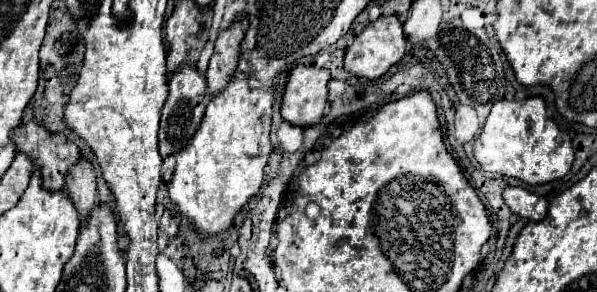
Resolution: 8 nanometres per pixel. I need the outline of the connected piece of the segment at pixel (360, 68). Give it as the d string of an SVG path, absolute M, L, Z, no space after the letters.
M381 16L377 22L371 22L361 34L355 36L355 42L345 52L345 70L353 76L377 80L391 66L395 66L407 54L407 38L397 16Z

